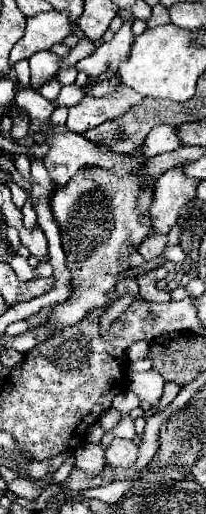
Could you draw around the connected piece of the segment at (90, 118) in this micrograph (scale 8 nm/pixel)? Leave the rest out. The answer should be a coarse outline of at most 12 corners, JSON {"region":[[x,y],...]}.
{"region":[[129,86],[85,96],[69,108],[67,128],[85,130],[121,116],[143,100]]}

